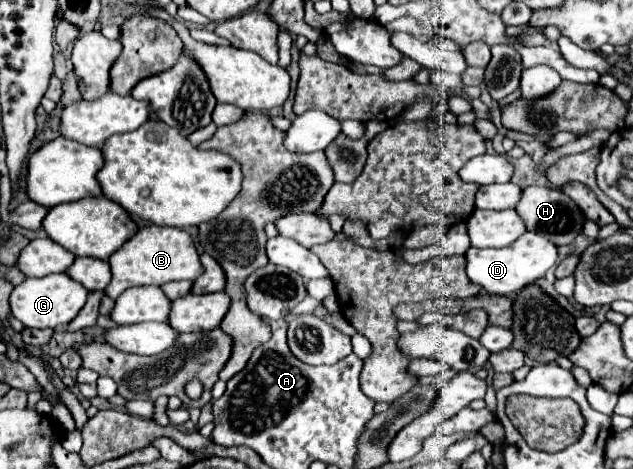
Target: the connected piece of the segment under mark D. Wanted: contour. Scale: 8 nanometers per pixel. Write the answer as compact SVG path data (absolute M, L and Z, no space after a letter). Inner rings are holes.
M525 232L517 242L513 242L507 248L497 250L469 248L465 258L467 258L467 274L475 284L483 286L487 292L493 294L513 294L529 284L535 284L539 278L547 274L547 270L557 262L557 246L535 232Z

